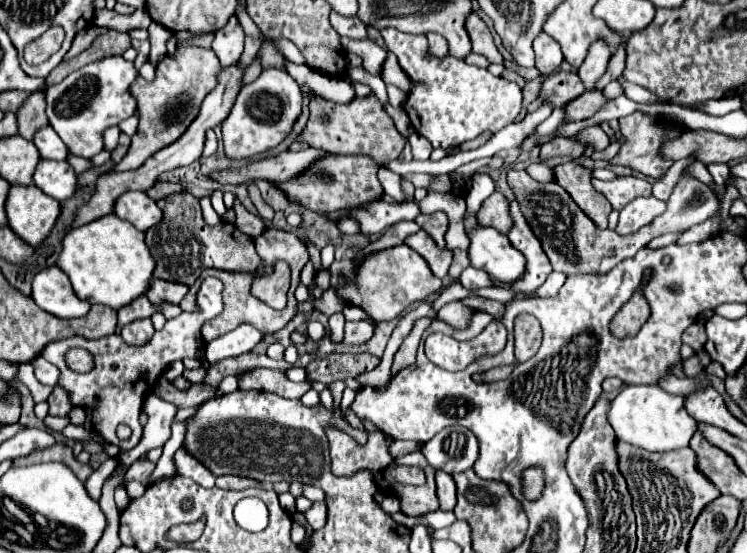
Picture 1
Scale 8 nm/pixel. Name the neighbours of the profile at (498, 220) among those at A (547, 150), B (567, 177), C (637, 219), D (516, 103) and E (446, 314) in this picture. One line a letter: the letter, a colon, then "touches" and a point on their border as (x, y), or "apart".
A: apart
B: apart
C: apart
D: apart
E: apart

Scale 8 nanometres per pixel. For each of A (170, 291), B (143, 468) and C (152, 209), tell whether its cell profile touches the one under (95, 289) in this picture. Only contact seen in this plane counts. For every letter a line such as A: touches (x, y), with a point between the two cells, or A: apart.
A: touches (149, 287)
B: apart
C: touches (129, 222)

